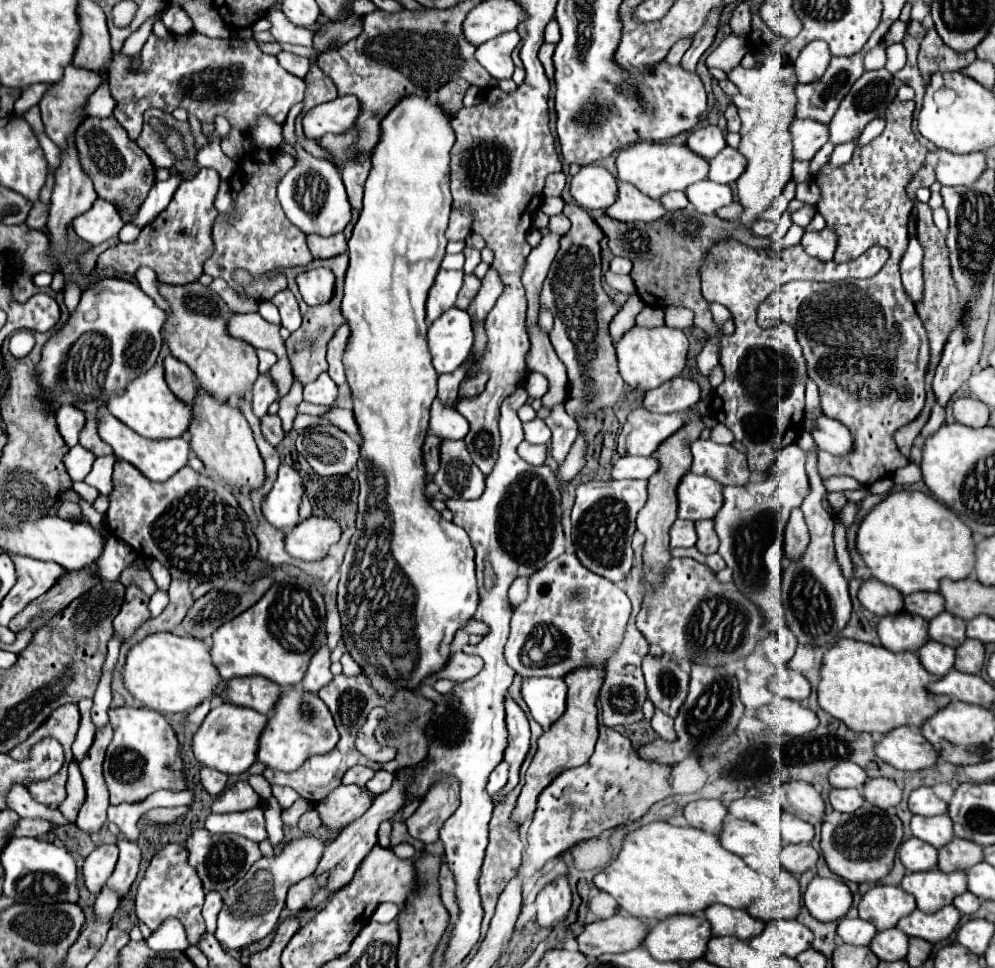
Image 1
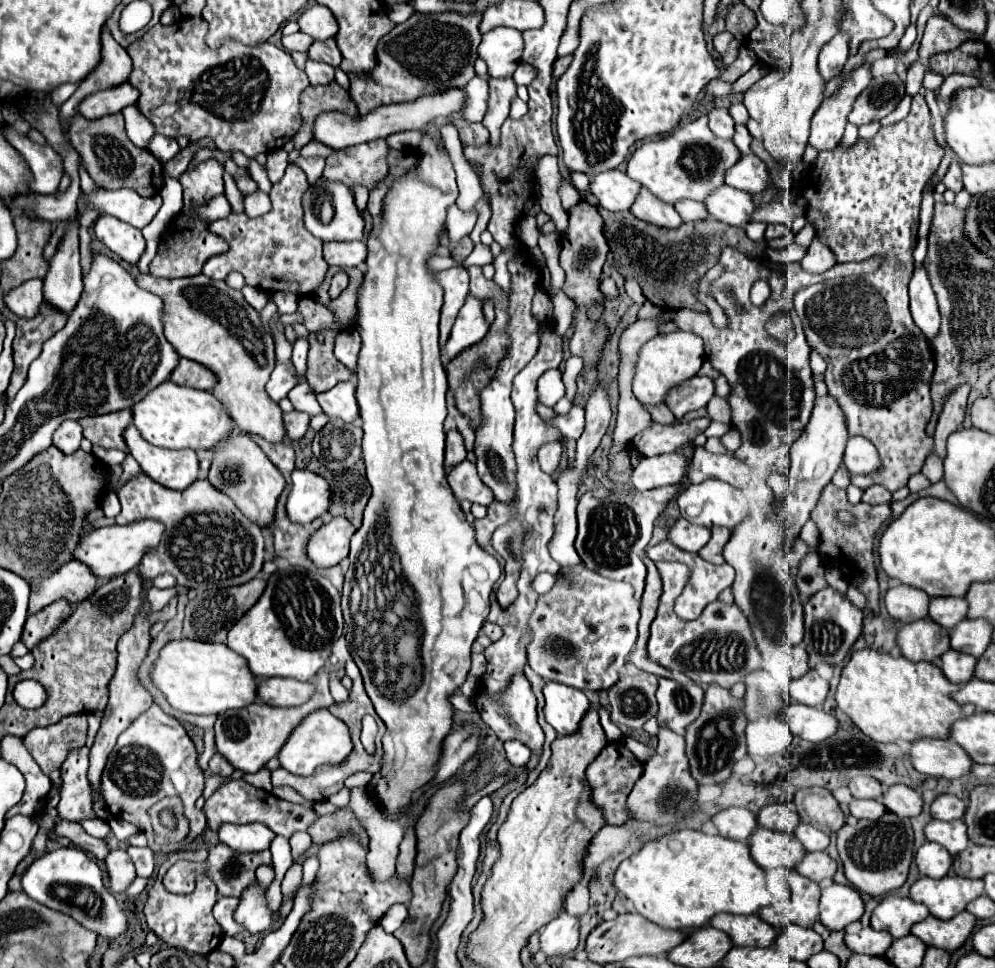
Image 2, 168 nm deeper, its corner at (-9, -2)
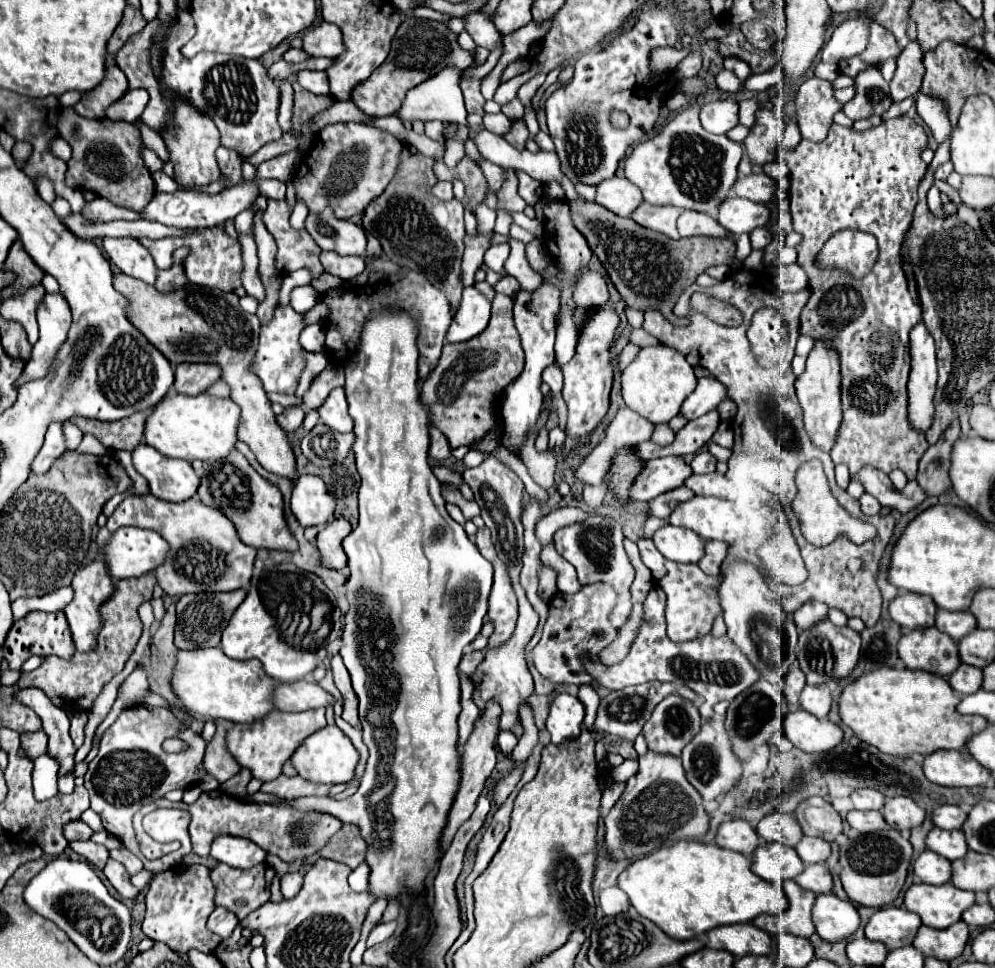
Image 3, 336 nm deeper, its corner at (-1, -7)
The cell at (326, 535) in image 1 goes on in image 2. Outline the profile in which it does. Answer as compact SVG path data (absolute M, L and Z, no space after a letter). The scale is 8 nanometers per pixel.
M333 518L323 524L307 542L307 556L317 568L331 568L349 554L349 542L355 534L347 518Z

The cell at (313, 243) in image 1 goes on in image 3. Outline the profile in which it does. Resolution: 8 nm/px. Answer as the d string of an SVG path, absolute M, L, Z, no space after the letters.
M323 251L321 265L327 273L331 273L343 281L351 281L353 277L357 277L365 271L363 257L343 257L343 255L337 255L335 251Z

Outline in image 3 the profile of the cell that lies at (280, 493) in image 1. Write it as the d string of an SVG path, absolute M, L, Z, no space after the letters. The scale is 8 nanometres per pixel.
M301 475L293 485L291 511L303 527L323 527L335 513L335 499L329 495L321 477Z

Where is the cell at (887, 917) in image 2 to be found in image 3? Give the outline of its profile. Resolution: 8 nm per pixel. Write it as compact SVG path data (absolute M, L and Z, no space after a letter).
M885 907L869 919L865 927L865 937L869 941L883 943L887 949L897 949L911 945L919 927L919 915L901 907Z

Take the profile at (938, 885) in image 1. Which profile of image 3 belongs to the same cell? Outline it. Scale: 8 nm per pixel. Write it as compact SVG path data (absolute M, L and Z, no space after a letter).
M915 883L905 891L905 909L917 913L923 925L945 929L957 923L971 905L975 903L975 893L961 891L953 883L927 885Z

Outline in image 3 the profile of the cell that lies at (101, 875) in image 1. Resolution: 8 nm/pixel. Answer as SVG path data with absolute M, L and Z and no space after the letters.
M109 859L107 865L105 865L105 869L103 869L103 873L105 873L105 877L109 879L109 883L117 889L117 893L123 899L135 899L139 895L139 889L135 885L131 885L129 873L127 873L127 869L119 861Z

